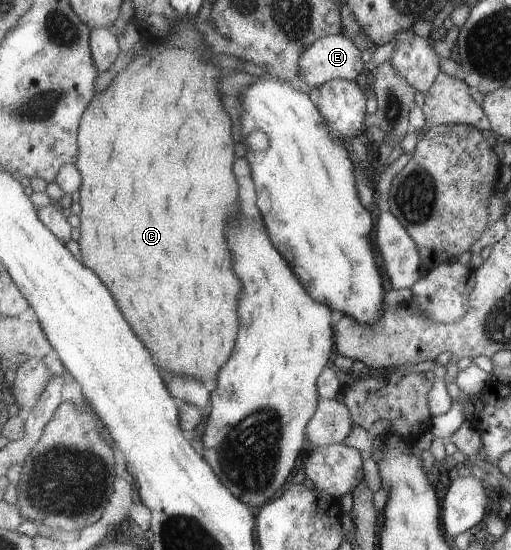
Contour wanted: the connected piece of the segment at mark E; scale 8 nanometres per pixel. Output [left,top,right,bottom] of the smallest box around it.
[300,34,366,89]

